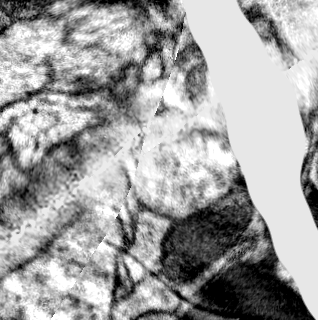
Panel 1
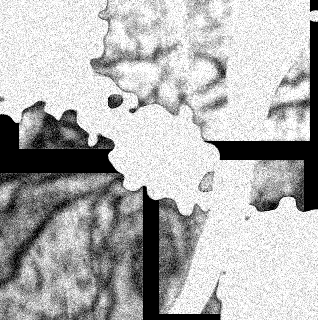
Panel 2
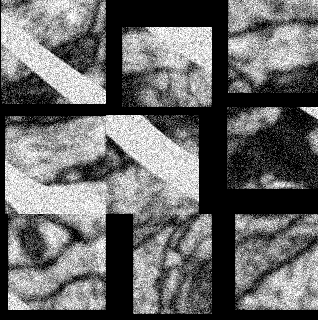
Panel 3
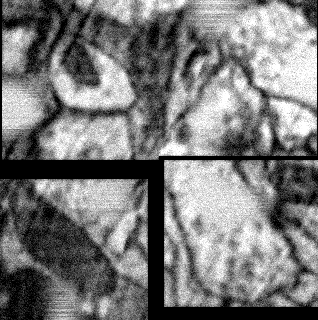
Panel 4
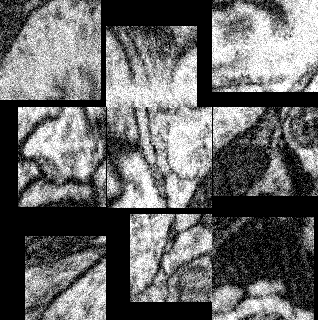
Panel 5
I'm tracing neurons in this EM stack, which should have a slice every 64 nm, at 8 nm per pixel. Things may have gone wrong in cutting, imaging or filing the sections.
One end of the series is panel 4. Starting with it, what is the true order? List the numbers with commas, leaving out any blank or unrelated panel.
4, 5, 1, 3, 2

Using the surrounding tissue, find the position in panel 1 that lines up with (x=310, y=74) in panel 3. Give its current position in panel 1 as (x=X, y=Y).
(x=87, y=140)

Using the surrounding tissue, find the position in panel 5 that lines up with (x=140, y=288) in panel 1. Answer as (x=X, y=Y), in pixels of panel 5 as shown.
(x=184, y=236)

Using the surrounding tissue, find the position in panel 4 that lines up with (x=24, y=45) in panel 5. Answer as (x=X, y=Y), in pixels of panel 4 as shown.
(x=308, y=38)

